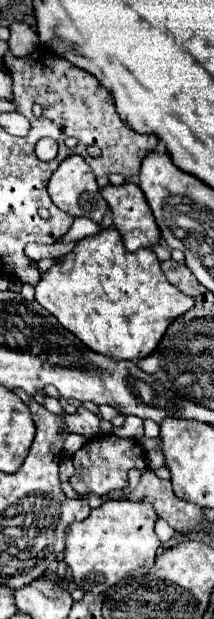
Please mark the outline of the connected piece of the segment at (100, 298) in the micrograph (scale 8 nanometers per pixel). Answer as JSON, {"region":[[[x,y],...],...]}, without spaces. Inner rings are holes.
{"region":[[[115,228],[79,240],[73,252],[43,272],[35,300],[89,350],[131,362],[147,358],[169,324],[193,308],[193,298],[167,282],[155,252],[127,252]]]}

